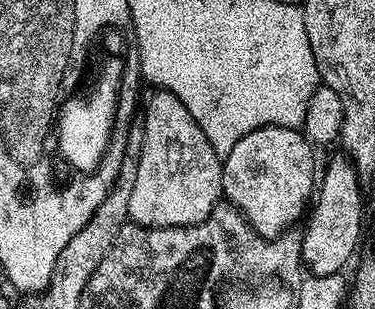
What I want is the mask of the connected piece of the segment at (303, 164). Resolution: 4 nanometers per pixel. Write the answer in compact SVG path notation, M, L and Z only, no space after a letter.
M281 126L258 128L242 136L242 140L238 140L238 144L234 144L234 148L230 148L230 152L223 155L223 197L239 210L255 234L266 239L278 238L281 234L291 231L292 225L300 217L301 221L309 209L310 199L318 182L318 166L316 170L316 158L312 153L314 153L312 143L299 129L291 130Z

